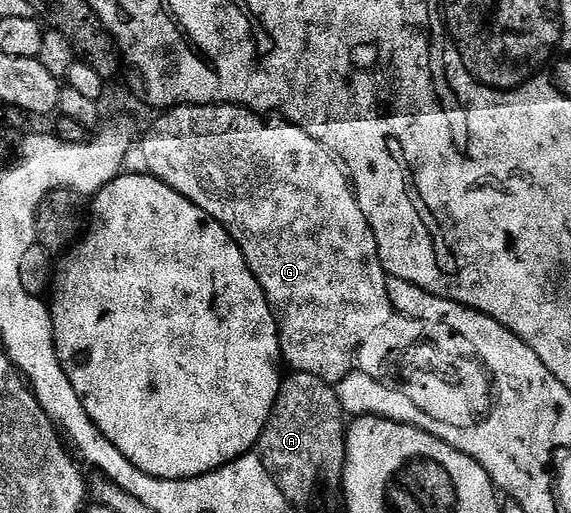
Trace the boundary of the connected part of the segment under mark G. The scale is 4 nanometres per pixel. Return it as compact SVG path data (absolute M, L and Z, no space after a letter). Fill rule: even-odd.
M176 105L174 109L166 110L155 121L155 126L144 135L141 146L146 150L146 158L149 162L148 174L163 181L173 191L177 191L189 203L201 207L237 243L241 255L245 255L245 263L249 271L257 279L261 291L265 291L265 299L271 308L271 314L279 328L279 351L284 362L287 361L296 373L305 375L317 375L317 379L338 383L351 372L351 366L355 363L355 354L359 352L359 345L373 331L373 327L381 325L391 313L391 304L387 294L387 274L383 271L383 265L377 255L377 243L373 239L373 231L361 211L361 207L355 198L355 191L351 188L350 180L338 161L332 157L329 150L321 147L317 139L305 135L301 127L290 125L282 119L268 119L266 116L245 109L241 105Z

